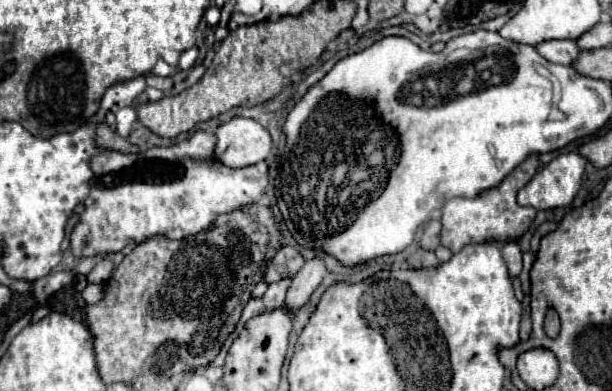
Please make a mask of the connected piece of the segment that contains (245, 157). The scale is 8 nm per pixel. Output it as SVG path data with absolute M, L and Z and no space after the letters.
M231 118L217 130L215 158L229 168L243 168L265 160L271 154L273 138L265 126L253 118Z

